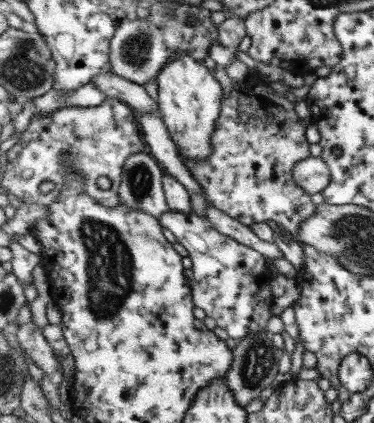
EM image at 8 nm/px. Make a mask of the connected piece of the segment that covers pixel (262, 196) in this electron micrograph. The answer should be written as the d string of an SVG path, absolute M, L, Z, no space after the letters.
M259 75L239 82L232 80L233 90L223 97L223 111L216 131L212 134L215 149L211 151L210 159L190 163L183 160L183 163L198 179L200 187L204 187L206 199L214 207L249 226L252 223L275 221L297 238L303 222L308 221L319 210L312 201L312 194L300 187L292 175L297 164L313 157L311 144L306 139L306 125L296 113L296 102L292 103L282 93L270 93L269 84L268 78Z

